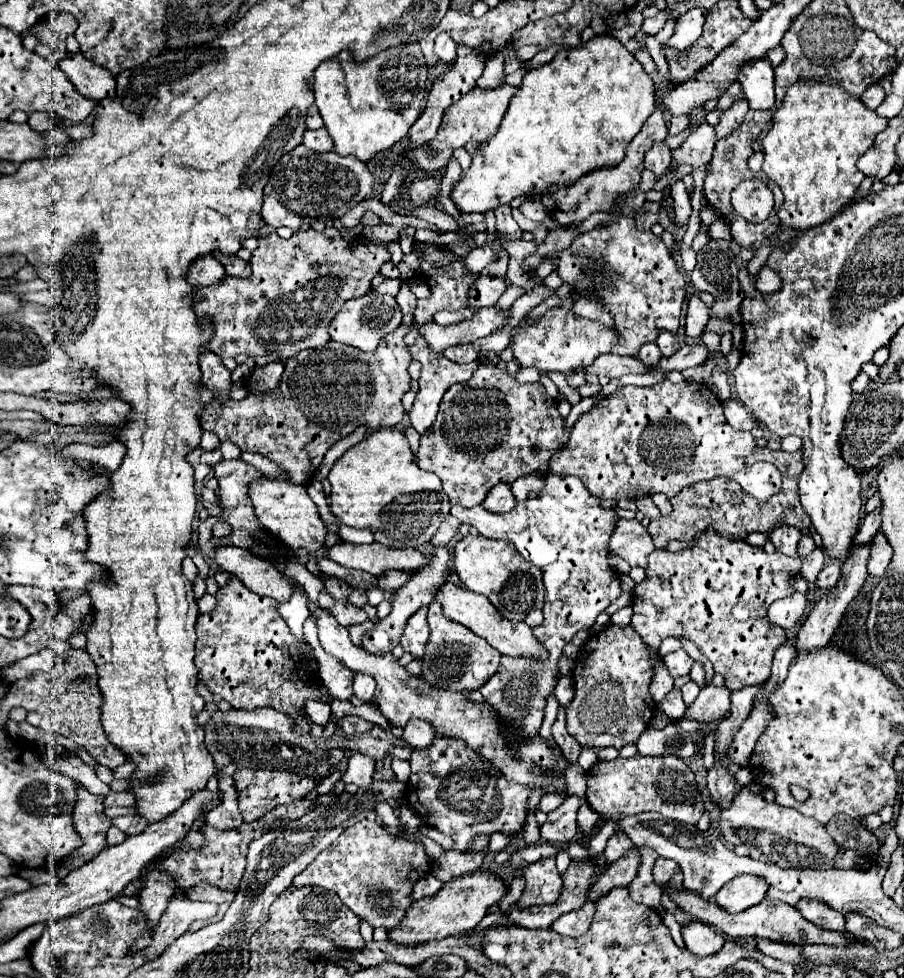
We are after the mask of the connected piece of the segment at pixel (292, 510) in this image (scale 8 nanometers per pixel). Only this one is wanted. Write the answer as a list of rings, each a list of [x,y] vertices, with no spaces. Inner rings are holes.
[[[263,476],[263,480],[257,480],[249,486],[249,498],[253,500],[255,514],[259,522],[269,528],[283,544],[291,548],[305,548],[307,552],[315,554],[325,544],[327,526],[317,514],[315,502],[309,498],[305,486],[297,486],[285,480],[273,480]]]

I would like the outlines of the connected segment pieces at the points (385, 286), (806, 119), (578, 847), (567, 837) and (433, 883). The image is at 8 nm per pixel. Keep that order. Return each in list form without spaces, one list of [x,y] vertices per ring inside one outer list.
[[[385,280],[381,286],[371,288],[371,294],[387,294],[387,296],[397,296],[401,286],[401,280]]]
[[[811,78],[787,88],[773,126],[763,138],[763,172],[785,194],[779,218],[789,228],[821,226],[851,204],[863,174],[855,166],[871,148],[875,136],[887,128],[887,118],[865,108],[859,96],[843,90],[835,80]]]
[[[571,842],[571,844],[567,844],[567,852],[569,852],[569,856],[573,860],[585,860],[585,858],[589,858],[589,852],[583,846],[583,842]]]
[[[567,796],[565,802],[547,814],[547,822],[541,826],[541,838],[551,844],[567,844],[577,834],[577,808],[581,800],[577,796]]]
[[[423,876],[421,880],[417,880],[417,884],[413,884],[413,900],[425,898],[425,896],[433,896],[435,892],[441,890],[441,882],[435,876]]]

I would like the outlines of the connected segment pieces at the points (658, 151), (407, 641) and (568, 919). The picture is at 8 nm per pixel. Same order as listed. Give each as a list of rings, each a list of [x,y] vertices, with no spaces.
[[[659,142],[657,146],[649,148],[649,152],[645,154],[645,168],[659,176],[667,170],[669,164],[671,164],[671,150],[667,148],[665,142]]]
[[[419,608],[405,624],[405,632],[401,638],[401,646],[405,652],[421,658],[425,654],[425,644],[429,640],[429,626],[427,626],[427,608]]]
[[[587,900],[579,910],[573,910],[573,912],[567,912],[565,916],[559,916],[559,920],[553,922],[553,930],[557,934],[569,936],[569,938],[583,936],[589,930],[593,914],[595,914],[595,904]]]

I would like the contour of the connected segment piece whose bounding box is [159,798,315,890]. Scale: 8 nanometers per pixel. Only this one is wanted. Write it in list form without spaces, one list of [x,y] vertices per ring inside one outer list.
[[[301,798],[301,800],[295,800],[295,802],[289,802],[289,804],[283,804],[279,808],[275,808],[273,812],[267,812],[263,818],[251,822],[251,824],[243,824],[241,828],[237,830],[217,830],[213,826],[205,826],[205,846],[201,850],[191,850],[191,848],[181,848],[181,850],[175,850],[171,856],[167,856],[159,866],[163,870],[167,870],[175,882],[181,886],[181,888],[193,888],[195,884],[199,882],[209,882],[221,890],[237,890],[239,888],[239,882],[241,882],[241,874],[245,870],[245,862],[247,862],[247,848],[249,848],[249,842],[255,840],[257,836],[261,836],[265,832],[263,826],[275,822],[275,818],[283,818],[285,822],[291,822],[291,820],[297,820],[301,818],[303,814],[307,814],[309,810],[313,810],[315,804]]]

